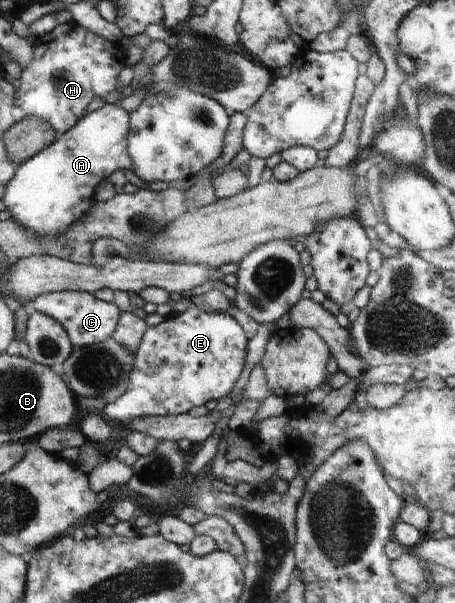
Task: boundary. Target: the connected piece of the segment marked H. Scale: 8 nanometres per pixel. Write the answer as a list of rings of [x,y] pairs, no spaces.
[[[76,20],[57,26],[36,44],[35,60],[21,74],[21,87],[16,95],[17,108],[23,108],[27,117],[51,122],[51,126],[61,134],[69,133],[86,116],[86,110],[95,98],[106,101],[106,104],[123,100],[123,96],[119,94],[119,78],[127,68],[125,51],[119,42],[109,42],[101,38]]]

